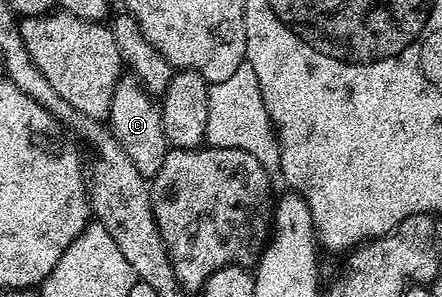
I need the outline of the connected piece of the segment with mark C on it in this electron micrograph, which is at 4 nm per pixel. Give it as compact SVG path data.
M131 74L121 75L118 86L114 86L114 102L110 102L110 114L106 121L118 146L129 155L138 172L151 180L162 168L163 159L170 147L162 130L161 112L157 101L143 88L140 79Z

